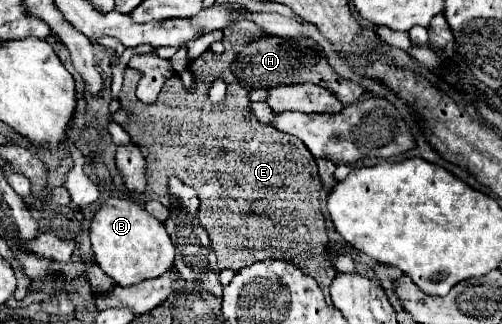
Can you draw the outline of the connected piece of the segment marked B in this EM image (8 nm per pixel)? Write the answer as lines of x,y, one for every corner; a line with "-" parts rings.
109,197
107,201
103,201
91,219
89,237
95,263
121,287
161,277
173,267
175,247
163,223
131,199

